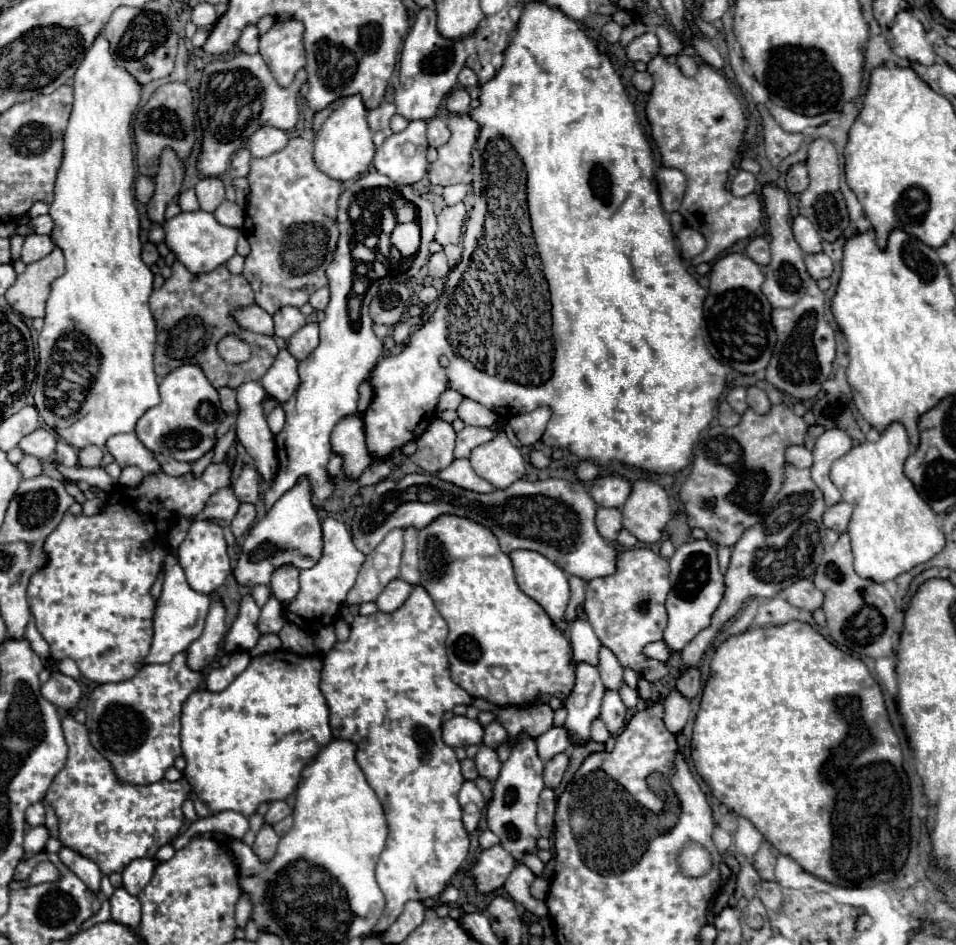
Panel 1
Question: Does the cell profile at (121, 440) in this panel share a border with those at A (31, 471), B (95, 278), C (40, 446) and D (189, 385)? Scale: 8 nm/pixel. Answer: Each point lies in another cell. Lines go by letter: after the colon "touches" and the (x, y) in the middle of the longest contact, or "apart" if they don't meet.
A: apart
B: touches (116, 434)
C: apart
D: touches (142, 443)

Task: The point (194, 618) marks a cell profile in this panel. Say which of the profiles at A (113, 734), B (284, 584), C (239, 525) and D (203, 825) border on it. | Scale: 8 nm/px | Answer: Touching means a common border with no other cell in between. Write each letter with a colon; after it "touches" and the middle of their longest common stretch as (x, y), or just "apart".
A: touches (167, 661)
B: apart
C: apart
D: apart

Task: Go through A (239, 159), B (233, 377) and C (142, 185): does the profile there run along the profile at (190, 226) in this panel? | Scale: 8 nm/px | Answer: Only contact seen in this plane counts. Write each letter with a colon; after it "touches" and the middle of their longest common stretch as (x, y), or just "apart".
A: apart
B: touches (196, 273)
C: apart

